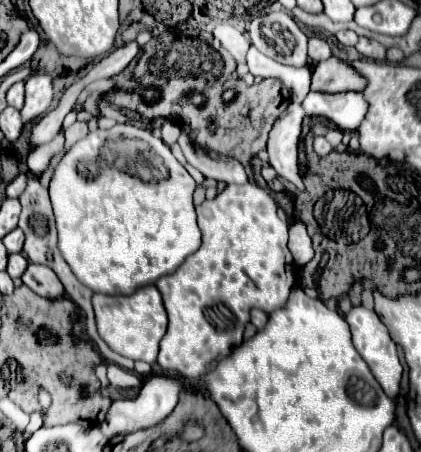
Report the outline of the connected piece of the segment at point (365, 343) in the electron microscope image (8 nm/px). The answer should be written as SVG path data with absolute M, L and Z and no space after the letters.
M356 306L352 308L346 316L346 322L350 324L350 330L352 330L352 340L354 340L354 346L356 350L360 352L360 356L364 358L364 362L368 364L370 372L374 374L374 378L378 380L378 384L382 386L382 390L386 392L388 398L396 398L398 392L400 392L400 378L402 378L402 364L400 364L400 358L398 358L398 350L396 350L396 344L394 340L390 338L386 326L380 322L378 314L372 312L372 310L366 310L364 306Z

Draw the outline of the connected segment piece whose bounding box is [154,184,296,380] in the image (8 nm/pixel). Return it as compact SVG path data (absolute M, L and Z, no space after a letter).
M230 184L214 200L204 200L196 206L202 246L190 254L174 274L158 278L154 284L160 290L168 312L168 330L160 340L158 352L158 364L164 370L198 380L210 364L216 364L220 358L224 358L224 354L230 354L234 344L242 342L244 326L250 320L250 310L254 306L264 312L272 312L274 308L286 304L296 274L288 274L286 270L286 264L292 262L292 254L286 246L288 224L278 218L276 208L278 206L272 196L254 184Z

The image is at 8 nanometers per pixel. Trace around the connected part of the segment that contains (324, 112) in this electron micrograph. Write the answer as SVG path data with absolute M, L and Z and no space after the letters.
M310 92L302 104L308 116L322 116L340 130L356 130L358 122L364 120L364 114L368 112L368 104L360 92Z

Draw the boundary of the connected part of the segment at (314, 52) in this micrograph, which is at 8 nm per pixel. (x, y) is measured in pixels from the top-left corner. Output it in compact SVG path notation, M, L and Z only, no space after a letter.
M312 36L308 40L308 56L314 64L318 64L322 60L328 60L332 56L332 52L330 52L330 46L326 44L326 40L322 40L318 36Z

